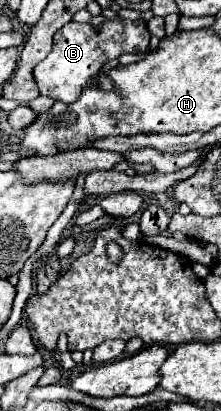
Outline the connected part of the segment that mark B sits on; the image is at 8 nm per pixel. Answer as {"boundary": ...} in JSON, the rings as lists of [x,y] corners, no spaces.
{"boundary":[[[105,20],[99,30],[93,30],[89,24],[69,22],[53,38],[53,48],[45,60],[41,60],[33,74],[39,84],[41,96],[49,96],[61,102],[75,102],[79,92],[89,86],[101,72],[107,60],[119,58],[121,54],[141,54],[149,50],[149,38],[145,20]]]}

